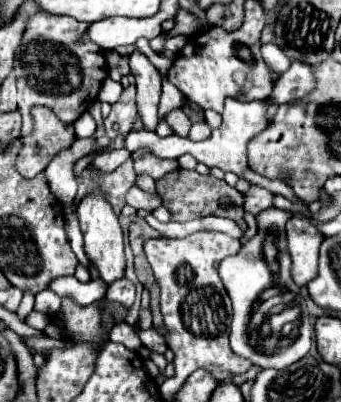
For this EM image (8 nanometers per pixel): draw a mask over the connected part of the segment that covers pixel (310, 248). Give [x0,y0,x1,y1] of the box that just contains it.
[287,232,323,286]

